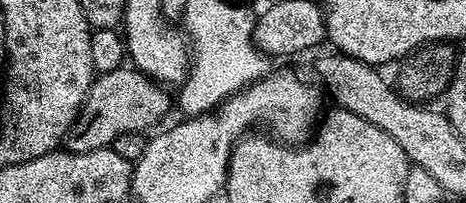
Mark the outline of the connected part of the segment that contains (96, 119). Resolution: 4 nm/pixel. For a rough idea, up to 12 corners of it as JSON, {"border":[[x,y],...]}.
{"border":[[136,68],[97,74],[64,138],[68,153],[112,147],[169,110]]}

